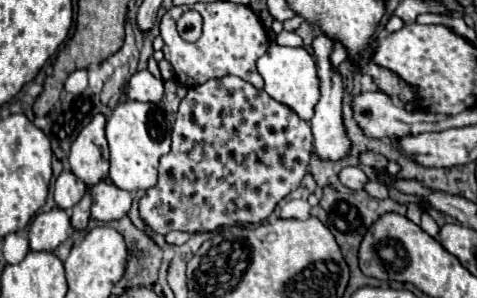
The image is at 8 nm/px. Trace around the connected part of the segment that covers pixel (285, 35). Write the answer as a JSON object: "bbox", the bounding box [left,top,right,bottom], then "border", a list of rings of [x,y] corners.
{"bbox":[276,31,302,47],"border":[[[282,31],[276,35],[276,43],[284,47],[302,47],[302,39],[292,31]]]}

